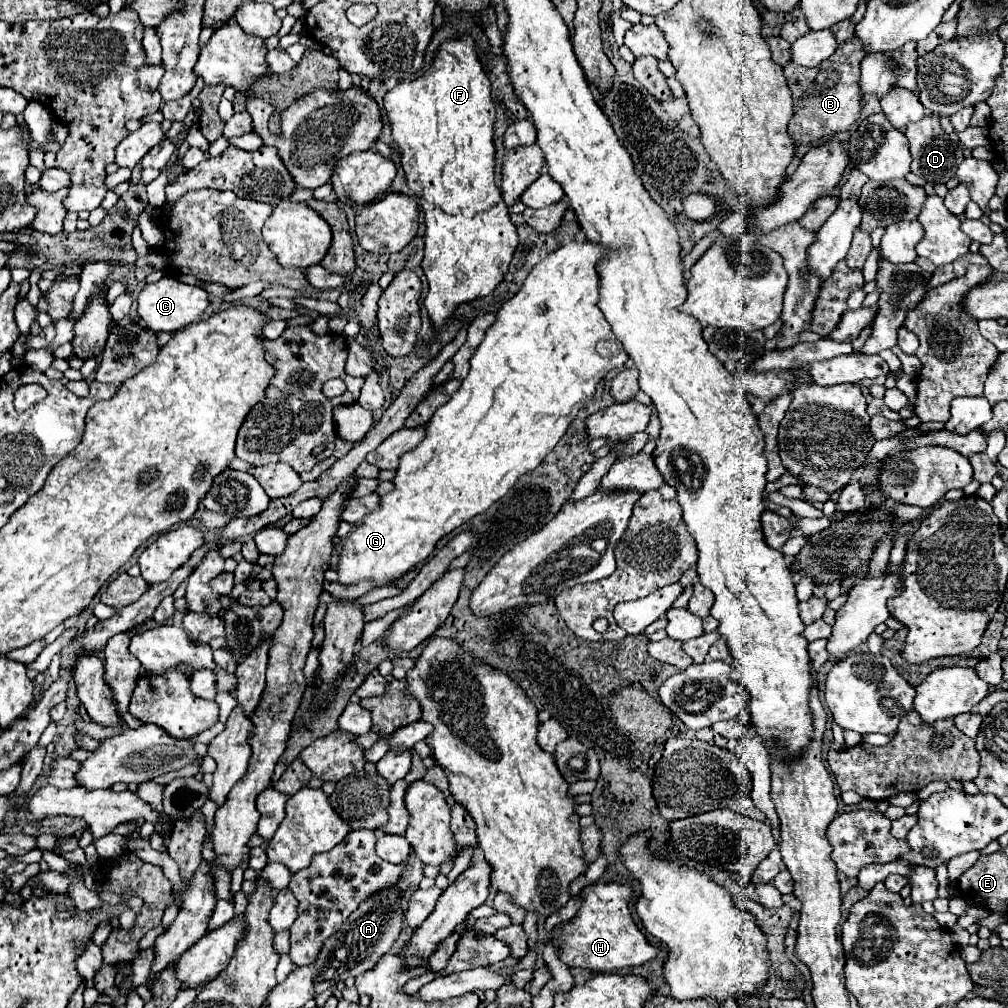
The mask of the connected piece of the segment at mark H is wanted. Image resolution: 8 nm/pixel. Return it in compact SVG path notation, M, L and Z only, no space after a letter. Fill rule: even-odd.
M594 884L586 888L584 902L574 916L572 924L564 928L562 944L560 944L560 960L572 968L586 968L592 972L616 972L630 966L642 966L658 956L658 948L652 946L642 930L632 920L628 902L632 896L632 888L626 884Z

